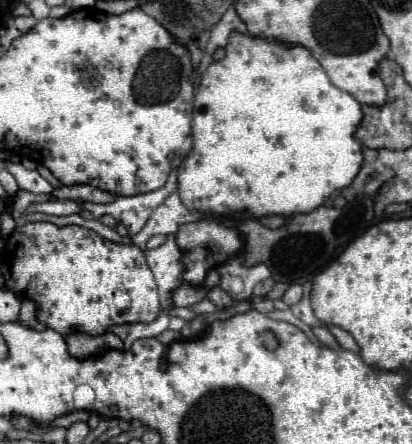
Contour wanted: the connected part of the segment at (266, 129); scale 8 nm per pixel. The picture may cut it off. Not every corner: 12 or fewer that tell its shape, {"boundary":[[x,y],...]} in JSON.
{"boundary":[[231,31],[193,101],[187,209],[311,213],[361,103],[303,45]]}

